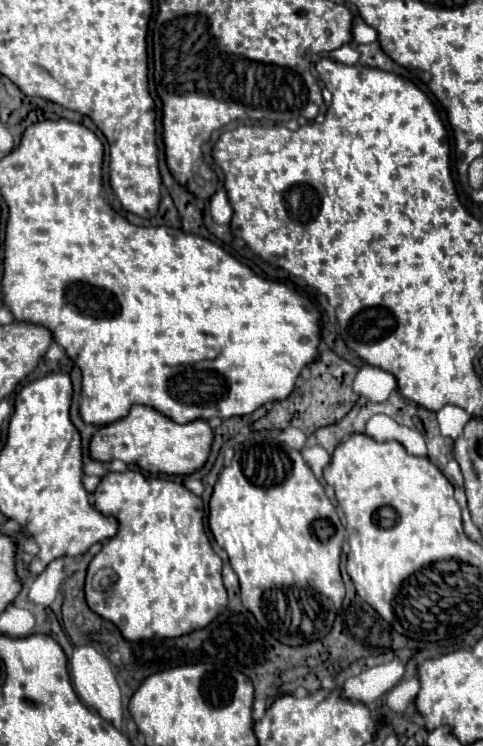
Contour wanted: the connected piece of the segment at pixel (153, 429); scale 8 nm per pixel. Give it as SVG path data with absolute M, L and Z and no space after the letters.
M135 404L125 418L105 424L93 434L89 442L89 454L93 460L99 462L123 460L125 464L137 464L141 470L155 474L189 474L205 464L211 442L213 430L207 426L205 420L175 424L155 408Z

